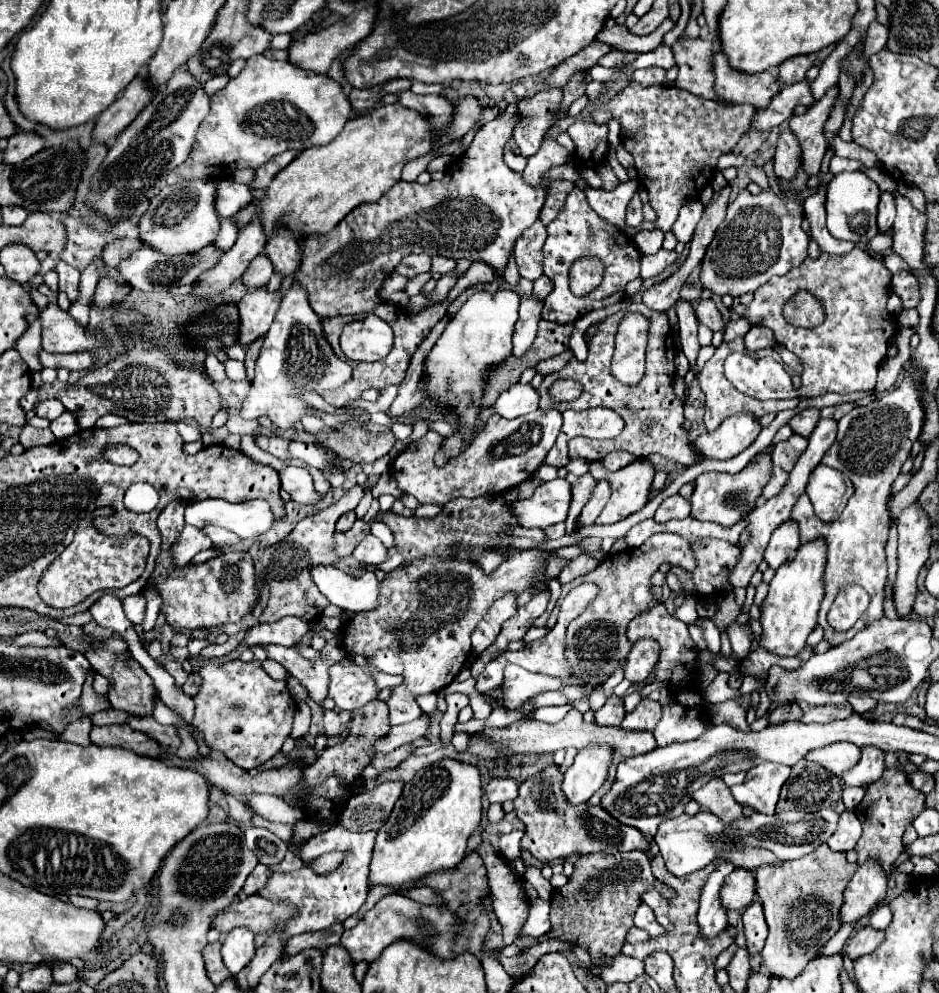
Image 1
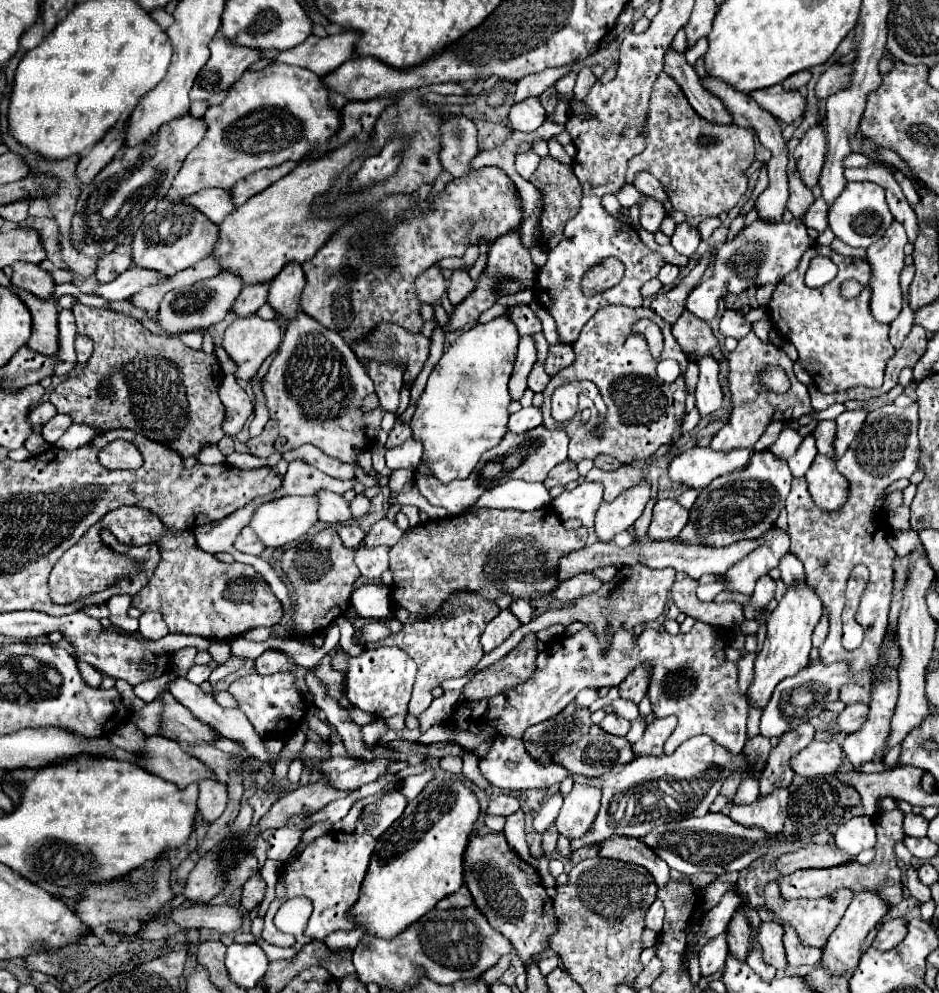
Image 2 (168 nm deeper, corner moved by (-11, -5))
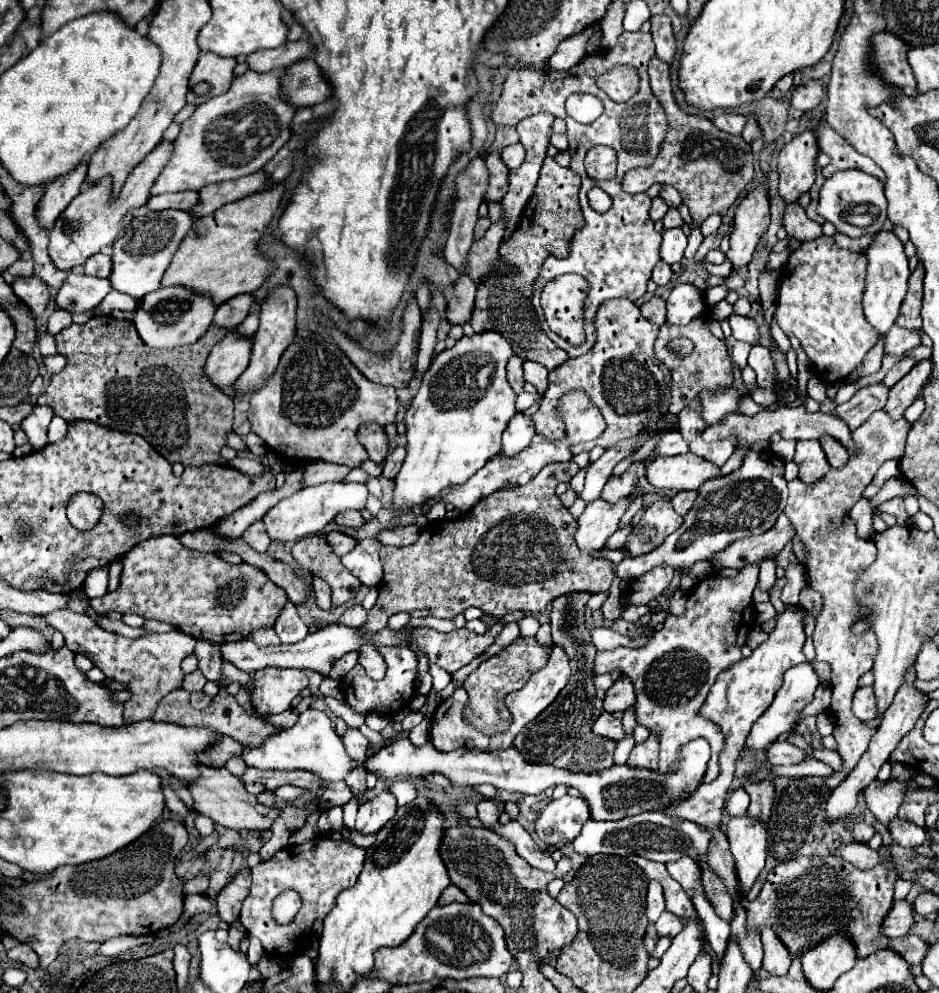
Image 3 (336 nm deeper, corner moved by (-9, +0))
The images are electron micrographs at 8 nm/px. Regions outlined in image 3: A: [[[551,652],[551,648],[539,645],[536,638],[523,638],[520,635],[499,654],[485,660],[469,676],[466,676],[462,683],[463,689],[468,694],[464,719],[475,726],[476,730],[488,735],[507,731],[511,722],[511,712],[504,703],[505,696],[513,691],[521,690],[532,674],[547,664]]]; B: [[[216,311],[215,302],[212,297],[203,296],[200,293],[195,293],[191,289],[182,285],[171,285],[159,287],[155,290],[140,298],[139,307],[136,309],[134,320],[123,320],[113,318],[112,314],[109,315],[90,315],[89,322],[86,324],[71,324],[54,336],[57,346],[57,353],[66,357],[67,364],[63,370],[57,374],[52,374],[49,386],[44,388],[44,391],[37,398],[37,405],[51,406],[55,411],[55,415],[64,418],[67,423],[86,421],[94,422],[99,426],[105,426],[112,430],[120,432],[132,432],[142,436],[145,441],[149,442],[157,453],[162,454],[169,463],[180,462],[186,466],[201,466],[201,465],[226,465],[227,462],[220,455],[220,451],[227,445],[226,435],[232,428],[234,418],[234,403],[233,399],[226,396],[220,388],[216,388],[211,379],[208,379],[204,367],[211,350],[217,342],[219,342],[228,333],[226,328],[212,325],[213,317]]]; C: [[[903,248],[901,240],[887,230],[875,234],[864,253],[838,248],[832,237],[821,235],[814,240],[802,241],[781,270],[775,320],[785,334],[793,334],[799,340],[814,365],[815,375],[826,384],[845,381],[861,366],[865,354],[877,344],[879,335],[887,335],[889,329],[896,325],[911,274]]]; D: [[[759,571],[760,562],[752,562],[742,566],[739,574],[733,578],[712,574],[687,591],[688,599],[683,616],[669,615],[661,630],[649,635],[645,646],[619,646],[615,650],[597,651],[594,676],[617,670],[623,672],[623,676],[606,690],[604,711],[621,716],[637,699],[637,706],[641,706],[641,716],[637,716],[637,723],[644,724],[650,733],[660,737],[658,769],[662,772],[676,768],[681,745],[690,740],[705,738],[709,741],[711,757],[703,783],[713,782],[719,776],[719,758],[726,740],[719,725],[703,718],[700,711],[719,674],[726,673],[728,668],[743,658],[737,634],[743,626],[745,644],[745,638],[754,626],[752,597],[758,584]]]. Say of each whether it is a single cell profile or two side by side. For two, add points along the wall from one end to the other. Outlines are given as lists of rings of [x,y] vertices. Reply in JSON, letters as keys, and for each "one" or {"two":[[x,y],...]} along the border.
{"A":"one","B":{"two":[[132,321],[140,339],[152,348],[169,348],[194,342],[212,325]]},"C":{"two":[[864,253],[867,263],[861,304],[866,321],[878,335]]},"D":{"two":[[623,675],[630,679],[636,698]]}}

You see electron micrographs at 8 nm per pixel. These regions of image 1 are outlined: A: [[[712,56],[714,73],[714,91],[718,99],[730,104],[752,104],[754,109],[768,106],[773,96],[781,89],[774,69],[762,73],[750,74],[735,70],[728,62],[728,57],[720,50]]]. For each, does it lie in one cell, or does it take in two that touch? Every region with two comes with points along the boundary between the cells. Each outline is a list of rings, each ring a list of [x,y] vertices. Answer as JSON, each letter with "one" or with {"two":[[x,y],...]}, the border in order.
{"A":"one"}

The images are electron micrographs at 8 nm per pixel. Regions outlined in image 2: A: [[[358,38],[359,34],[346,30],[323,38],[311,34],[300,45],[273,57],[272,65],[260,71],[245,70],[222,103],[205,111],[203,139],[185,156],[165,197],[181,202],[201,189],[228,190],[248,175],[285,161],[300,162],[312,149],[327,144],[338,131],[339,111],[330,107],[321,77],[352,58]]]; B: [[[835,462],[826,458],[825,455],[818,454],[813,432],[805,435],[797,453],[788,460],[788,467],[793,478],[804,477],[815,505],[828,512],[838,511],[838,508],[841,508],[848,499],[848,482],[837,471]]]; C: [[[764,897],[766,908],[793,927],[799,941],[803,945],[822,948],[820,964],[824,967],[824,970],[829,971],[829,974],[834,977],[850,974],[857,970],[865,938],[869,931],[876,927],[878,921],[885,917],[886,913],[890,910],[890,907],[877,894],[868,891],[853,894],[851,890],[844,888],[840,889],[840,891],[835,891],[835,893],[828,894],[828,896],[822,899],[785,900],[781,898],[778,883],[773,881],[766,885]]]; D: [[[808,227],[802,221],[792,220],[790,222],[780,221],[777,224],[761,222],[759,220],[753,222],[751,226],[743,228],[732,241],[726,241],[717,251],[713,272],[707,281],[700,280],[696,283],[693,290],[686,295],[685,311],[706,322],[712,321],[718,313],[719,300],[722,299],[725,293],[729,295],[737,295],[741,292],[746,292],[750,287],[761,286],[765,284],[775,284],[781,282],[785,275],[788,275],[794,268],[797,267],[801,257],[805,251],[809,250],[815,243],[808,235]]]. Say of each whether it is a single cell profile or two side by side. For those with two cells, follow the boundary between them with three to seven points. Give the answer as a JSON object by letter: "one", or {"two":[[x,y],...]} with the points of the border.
{"A":{"two":[[273,64],[285,63],[303,66],[312,70],[320,78]]},"B":{"two":[[818,454],[812,459],[804,476]]},"C":{"two":[[854,894],[849,906],[822,947]]},"D":"one"}

